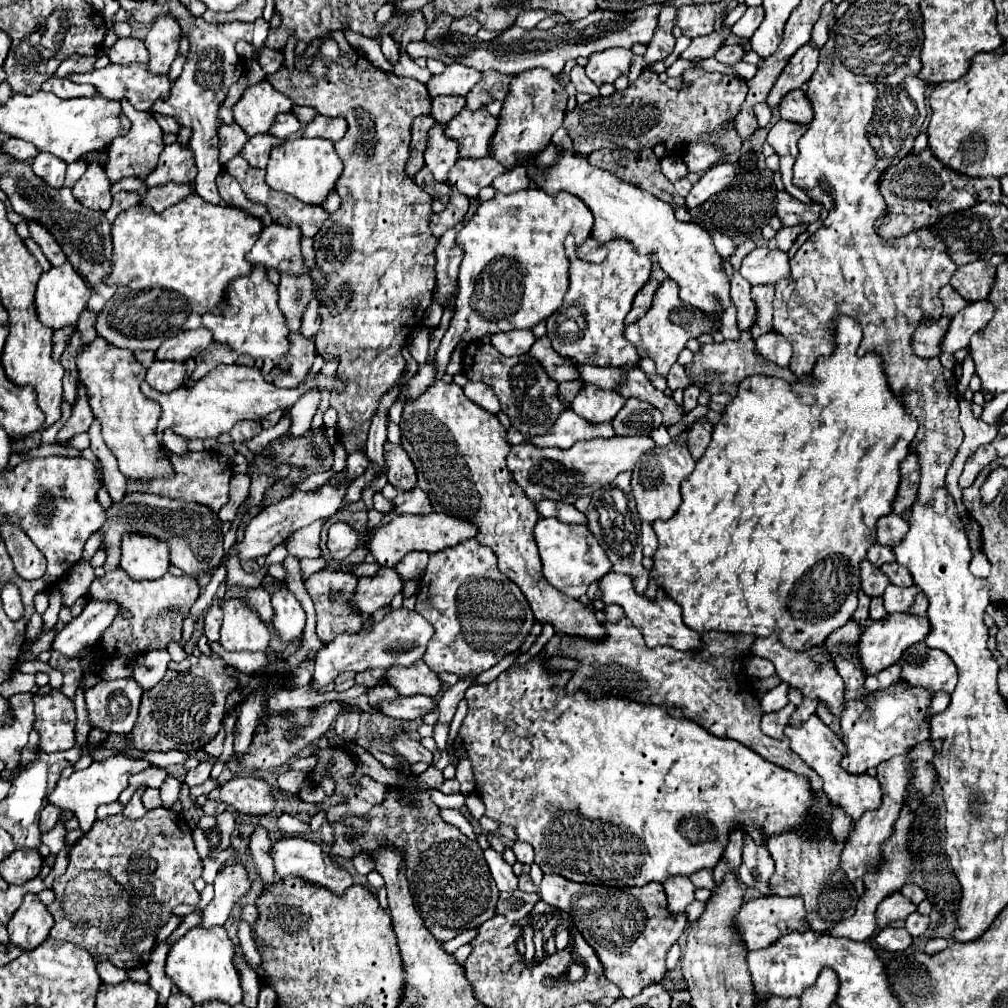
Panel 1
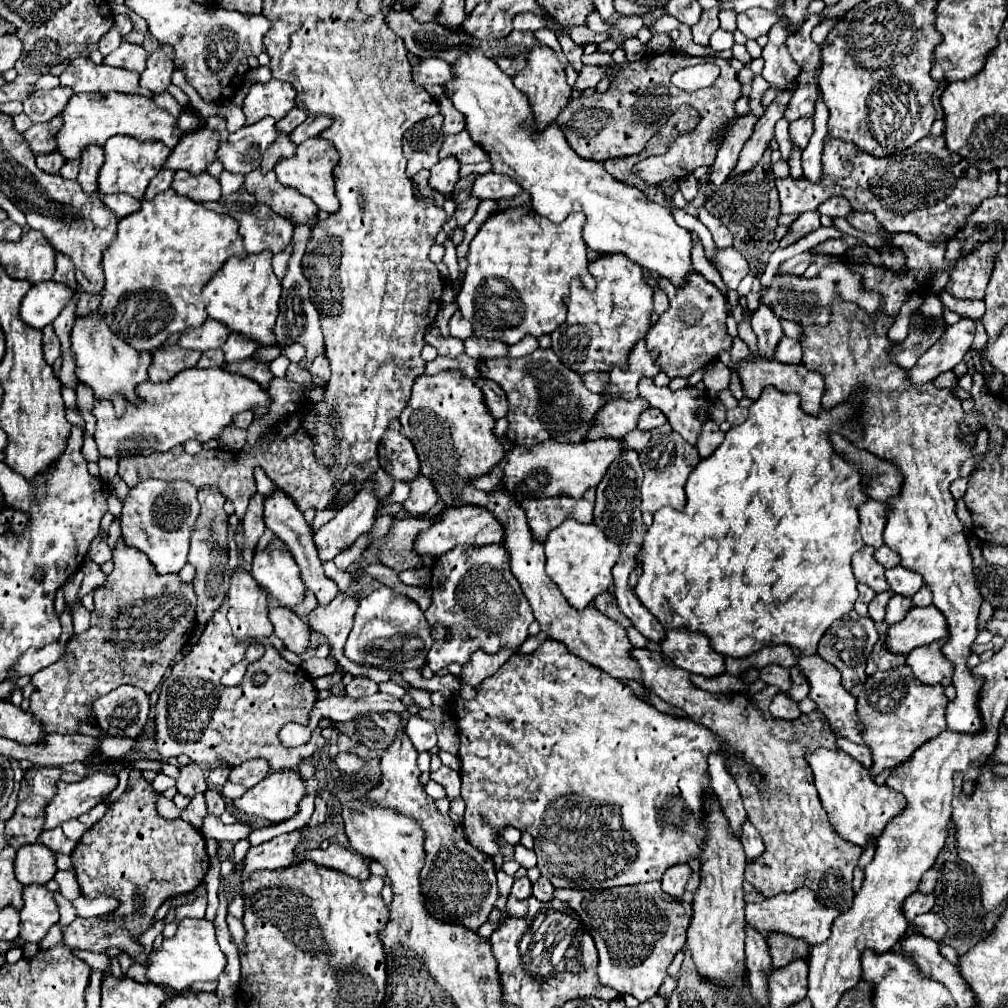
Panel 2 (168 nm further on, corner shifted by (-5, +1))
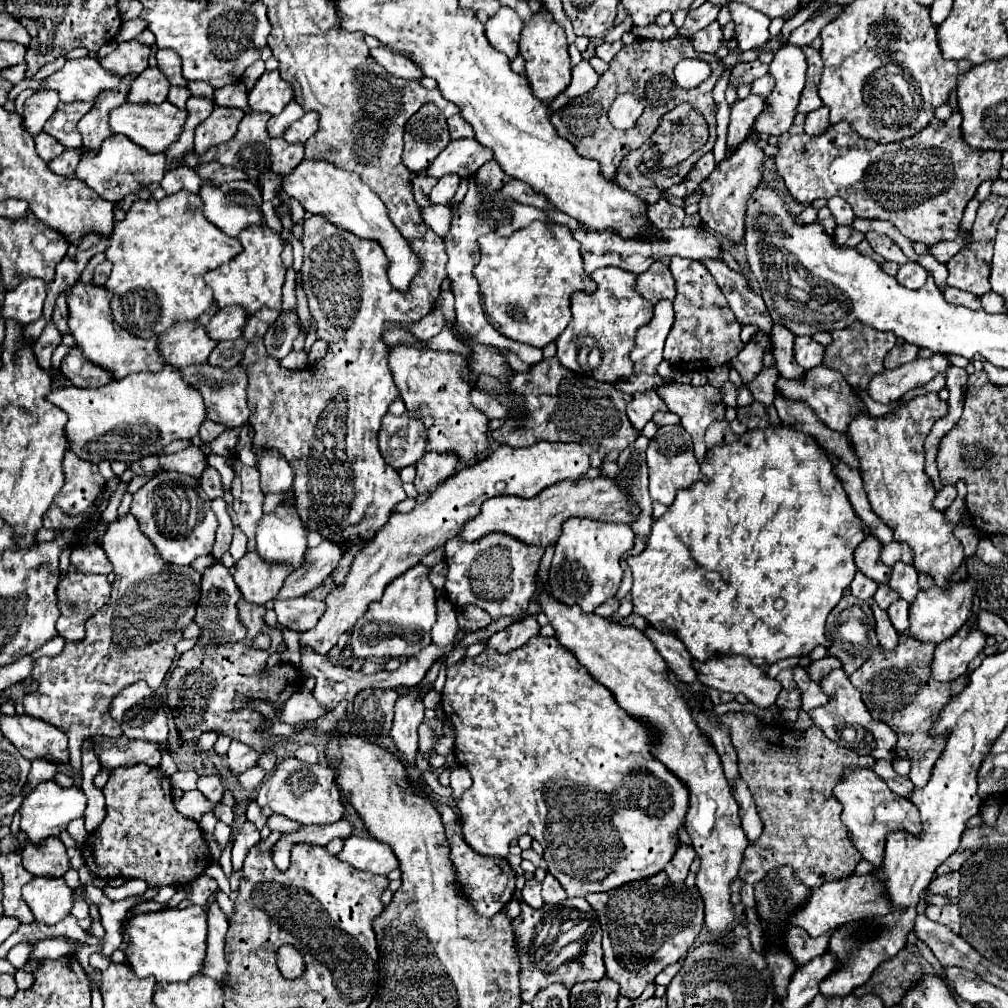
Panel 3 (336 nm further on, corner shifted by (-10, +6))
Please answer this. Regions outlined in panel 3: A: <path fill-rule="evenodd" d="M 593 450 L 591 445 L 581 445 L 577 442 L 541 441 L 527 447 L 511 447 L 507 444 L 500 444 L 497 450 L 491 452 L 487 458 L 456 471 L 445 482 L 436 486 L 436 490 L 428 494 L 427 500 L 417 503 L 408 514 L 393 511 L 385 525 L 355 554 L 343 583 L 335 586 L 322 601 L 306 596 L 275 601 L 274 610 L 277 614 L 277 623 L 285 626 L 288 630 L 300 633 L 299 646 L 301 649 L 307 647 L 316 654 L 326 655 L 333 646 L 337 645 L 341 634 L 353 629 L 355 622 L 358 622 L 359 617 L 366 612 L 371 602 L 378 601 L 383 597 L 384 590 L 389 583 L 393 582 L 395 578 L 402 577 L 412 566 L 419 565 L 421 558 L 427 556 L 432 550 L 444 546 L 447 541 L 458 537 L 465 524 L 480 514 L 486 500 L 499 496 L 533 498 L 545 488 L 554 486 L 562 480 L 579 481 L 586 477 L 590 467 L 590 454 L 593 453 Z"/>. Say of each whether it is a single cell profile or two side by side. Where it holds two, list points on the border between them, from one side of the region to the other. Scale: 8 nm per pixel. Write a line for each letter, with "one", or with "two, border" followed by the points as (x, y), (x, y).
A: two, border (323, 601), (324, 610), (315, 625), (300, 633)

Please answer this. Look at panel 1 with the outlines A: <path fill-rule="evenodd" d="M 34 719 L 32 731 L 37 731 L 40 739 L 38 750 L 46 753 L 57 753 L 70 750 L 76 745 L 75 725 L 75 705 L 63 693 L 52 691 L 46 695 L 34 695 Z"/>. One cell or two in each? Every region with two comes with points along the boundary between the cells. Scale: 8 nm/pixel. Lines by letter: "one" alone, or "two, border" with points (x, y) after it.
A: one

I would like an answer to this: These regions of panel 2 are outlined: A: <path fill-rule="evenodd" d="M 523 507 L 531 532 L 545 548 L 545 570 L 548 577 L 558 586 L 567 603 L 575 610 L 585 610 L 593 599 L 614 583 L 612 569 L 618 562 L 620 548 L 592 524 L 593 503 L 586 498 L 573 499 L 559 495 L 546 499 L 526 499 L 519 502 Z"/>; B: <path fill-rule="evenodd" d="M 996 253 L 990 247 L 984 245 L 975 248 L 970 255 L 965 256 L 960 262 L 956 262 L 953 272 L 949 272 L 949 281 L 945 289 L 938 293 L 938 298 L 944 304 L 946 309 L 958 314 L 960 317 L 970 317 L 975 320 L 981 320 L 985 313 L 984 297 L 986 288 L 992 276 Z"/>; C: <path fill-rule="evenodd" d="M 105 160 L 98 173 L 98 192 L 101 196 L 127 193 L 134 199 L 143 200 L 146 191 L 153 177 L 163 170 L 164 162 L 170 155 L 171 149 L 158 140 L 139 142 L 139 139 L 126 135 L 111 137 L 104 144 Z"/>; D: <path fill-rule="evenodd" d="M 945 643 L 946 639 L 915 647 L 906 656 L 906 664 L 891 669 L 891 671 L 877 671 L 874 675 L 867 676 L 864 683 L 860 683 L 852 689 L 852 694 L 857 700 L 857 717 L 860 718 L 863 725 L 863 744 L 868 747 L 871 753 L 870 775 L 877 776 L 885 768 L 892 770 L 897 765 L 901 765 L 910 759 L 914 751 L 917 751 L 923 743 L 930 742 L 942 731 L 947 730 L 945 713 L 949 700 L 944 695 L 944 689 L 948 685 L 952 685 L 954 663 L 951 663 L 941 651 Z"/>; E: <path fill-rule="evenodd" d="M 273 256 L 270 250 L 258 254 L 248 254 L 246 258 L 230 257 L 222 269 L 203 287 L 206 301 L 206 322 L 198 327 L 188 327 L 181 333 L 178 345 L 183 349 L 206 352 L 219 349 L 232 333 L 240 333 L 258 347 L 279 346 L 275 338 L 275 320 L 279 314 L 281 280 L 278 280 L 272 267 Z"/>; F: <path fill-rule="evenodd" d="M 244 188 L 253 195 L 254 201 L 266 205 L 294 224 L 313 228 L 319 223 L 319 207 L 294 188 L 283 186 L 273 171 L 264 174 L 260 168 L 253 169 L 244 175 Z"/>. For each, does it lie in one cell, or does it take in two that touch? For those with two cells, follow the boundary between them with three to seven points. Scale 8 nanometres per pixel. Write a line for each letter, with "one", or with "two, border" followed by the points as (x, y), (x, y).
A: two, border (591, 523), (566, 519), (555, 526), (545, 536), (543, 542)
B: two, border (944, 289), (955, 297), (982, 300)
C: one
D: two, border (906, 663), (911, 673), (921, 682), (926, 684), (941, 683), (945, 687)
E: two, border (207, 318), (218, 320), (231, 331)
F: one

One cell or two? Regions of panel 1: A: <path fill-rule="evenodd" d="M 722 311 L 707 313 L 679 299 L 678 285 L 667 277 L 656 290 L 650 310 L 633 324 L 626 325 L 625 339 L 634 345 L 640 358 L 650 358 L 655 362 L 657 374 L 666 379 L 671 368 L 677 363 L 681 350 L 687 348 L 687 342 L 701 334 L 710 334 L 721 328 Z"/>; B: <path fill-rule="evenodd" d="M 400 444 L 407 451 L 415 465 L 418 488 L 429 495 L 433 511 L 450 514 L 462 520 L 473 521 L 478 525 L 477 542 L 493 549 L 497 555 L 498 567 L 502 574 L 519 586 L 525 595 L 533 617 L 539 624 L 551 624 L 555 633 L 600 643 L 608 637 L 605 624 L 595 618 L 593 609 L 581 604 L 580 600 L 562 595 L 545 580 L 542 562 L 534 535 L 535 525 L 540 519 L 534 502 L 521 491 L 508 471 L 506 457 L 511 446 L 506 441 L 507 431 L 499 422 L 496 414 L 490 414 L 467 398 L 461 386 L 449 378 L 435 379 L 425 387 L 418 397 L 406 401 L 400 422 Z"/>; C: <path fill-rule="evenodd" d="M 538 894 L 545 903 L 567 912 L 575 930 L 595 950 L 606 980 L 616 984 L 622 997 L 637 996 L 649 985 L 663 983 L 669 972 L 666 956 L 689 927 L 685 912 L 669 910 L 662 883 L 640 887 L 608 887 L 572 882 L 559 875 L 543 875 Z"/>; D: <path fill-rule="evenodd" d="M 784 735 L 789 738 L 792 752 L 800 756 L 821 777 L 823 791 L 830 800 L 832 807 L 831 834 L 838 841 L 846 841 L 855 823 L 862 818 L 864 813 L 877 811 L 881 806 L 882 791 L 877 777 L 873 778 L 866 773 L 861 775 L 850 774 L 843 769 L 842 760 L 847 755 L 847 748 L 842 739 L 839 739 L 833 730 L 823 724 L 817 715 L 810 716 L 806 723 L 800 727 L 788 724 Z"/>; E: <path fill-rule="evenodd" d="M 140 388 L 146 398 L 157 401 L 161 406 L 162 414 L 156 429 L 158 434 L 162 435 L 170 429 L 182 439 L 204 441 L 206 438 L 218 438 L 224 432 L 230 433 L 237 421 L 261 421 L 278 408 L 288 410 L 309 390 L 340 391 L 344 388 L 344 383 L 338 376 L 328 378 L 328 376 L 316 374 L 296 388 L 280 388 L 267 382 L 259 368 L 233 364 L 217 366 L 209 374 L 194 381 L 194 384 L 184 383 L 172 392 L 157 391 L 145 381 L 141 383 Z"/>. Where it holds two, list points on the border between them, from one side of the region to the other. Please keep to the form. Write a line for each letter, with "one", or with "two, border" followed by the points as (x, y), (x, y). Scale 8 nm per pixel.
A: one
B: one
C: one
D: two, border (831, 806), (838, 806), (849, 817), (853, 825)
E: one

